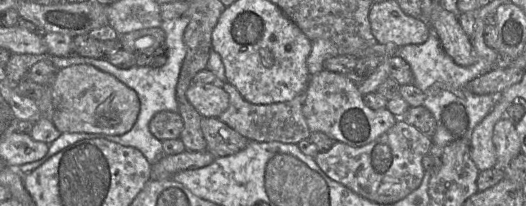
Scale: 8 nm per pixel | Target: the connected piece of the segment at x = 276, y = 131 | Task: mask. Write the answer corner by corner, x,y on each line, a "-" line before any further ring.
228,81
220,84
229,94
229,106
218,118
249,141
278,141
297,144
303,139
308,139
310,130
302,112
306,99
306,90
301,91
289,101
272,104
253,104
244,99
239,91

